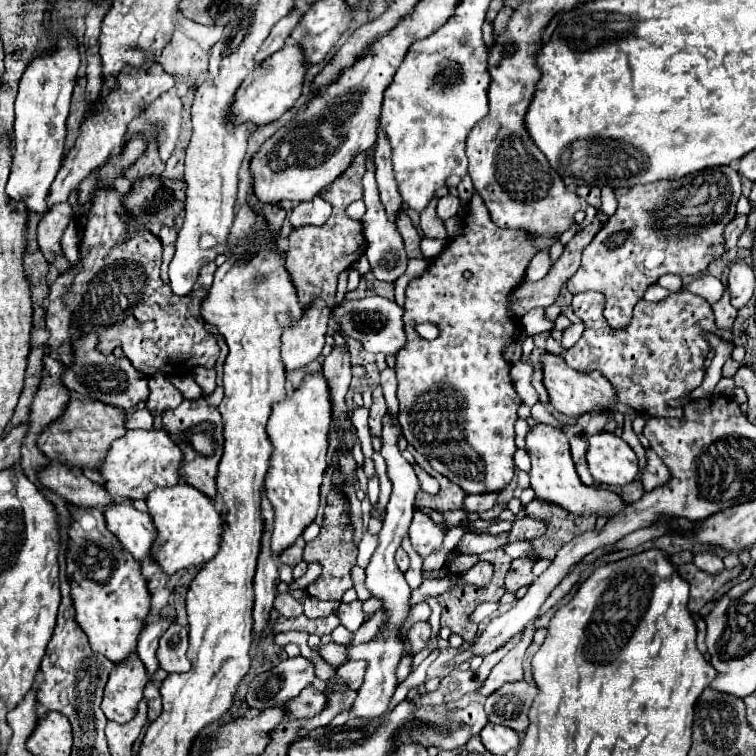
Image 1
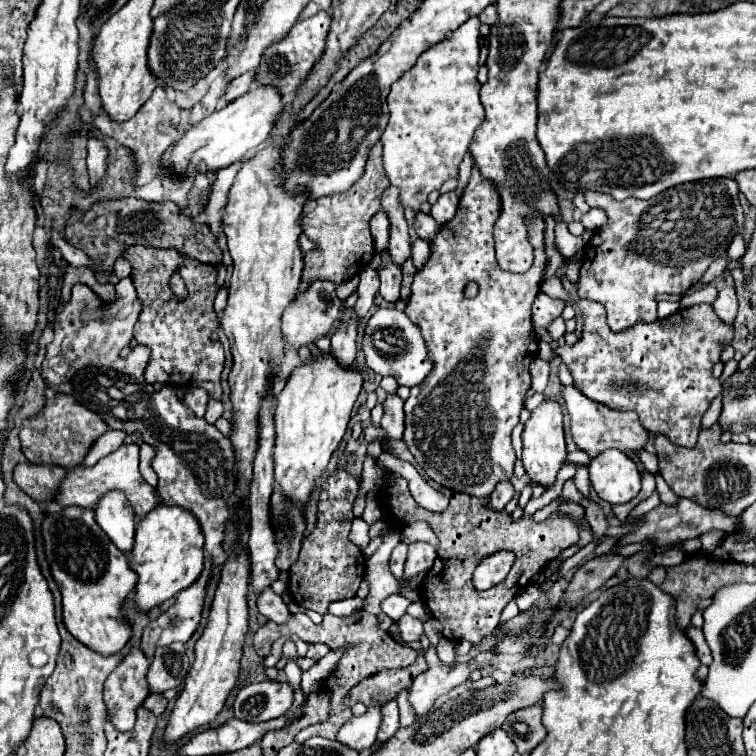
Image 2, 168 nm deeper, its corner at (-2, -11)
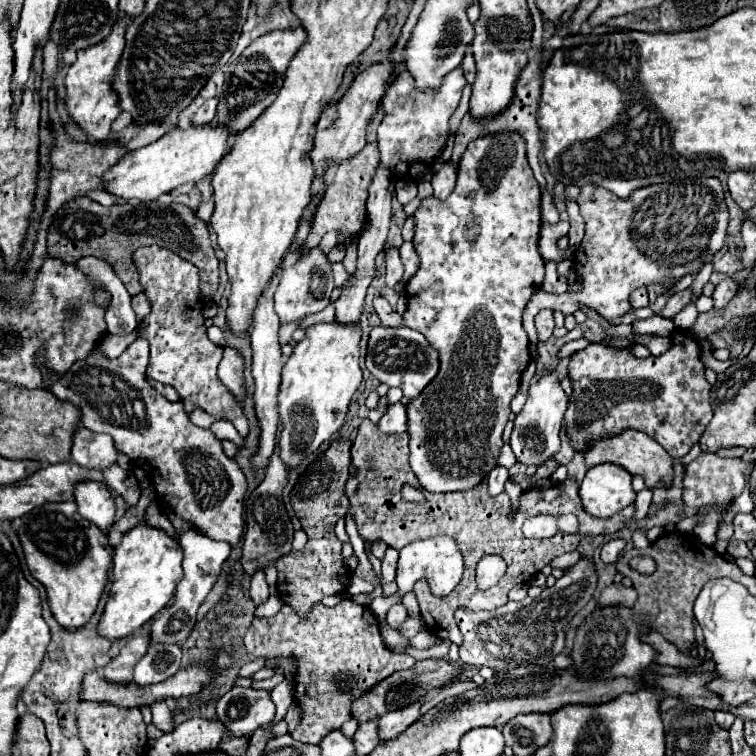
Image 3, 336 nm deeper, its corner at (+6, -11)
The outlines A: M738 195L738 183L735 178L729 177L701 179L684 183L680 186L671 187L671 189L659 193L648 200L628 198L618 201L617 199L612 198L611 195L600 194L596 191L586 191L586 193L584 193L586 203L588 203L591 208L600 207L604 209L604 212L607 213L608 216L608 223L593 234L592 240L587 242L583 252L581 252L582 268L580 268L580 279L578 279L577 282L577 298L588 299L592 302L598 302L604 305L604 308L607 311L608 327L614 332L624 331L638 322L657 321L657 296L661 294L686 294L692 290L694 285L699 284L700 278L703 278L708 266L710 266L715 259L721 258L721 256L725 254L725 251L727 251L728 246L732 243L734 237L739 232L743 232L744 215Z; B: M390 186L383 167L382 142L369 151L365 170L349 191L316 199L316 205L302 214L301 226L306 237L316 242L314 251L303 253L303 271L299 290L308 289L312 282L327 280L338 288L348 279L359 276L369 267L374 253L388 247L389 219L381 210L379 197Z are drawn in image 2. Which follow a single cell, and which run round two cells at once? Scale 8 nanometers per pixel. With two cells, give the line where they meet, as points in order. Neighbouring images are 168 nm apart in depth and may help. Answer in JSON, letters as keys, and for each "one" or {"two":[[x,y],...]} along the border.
{"A":"one","B":{"two":[[380,210],[368,221],[374,248],[377,251]]}}

